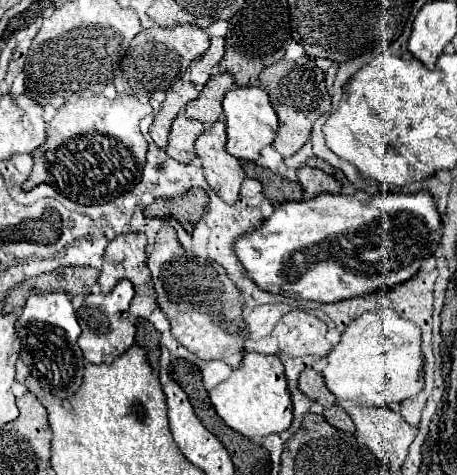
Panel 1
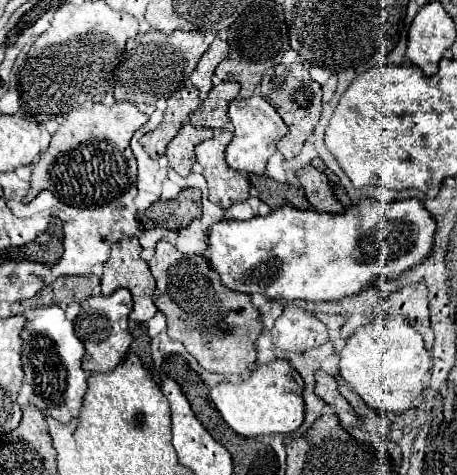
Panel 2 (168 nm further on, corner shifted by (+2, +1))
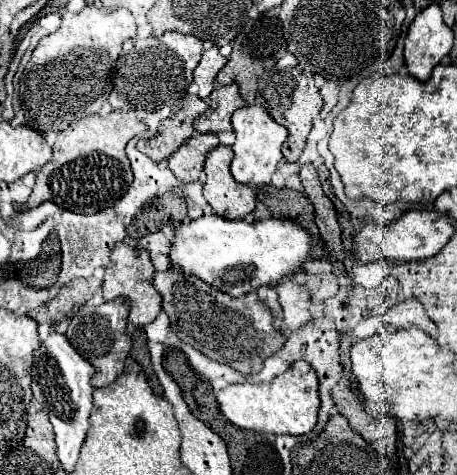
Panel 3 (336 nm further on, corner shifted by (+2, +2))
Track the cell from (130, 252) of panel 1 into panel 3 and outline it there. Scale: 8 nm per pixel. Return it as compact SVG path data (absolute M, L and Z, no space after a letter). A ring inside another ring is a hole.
M118 242L110 254L110 264L106 266L104 274L104 300L114 300L118 296L126 296L130 300L130 316L128 322L136 326L144 326L152 322L158 316L158 310L162 306L162 298L152 286L152 274L154 266L150 262L150 256L144 248L132 248L124 242Z

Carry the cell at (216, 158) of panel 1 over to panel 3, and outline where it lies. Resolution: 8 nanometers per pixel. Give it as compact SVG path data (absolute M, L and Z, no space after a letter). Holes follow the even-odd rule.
M218 144L206 154L204 198L218 216L244 218L254 210L256 194L250 186L240 186L230 174L232 148Z

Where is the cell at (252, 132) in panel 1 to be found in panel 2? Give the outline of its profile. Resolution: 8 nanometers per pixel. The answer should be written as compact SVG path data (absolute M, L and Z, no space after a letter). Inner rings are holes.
M252 95L248 99L234 99L230 103L228 115L234 125L234 139L226 147L228 167L242 175L248 175L248 173L264 175L266 163L274 155L278 141L288 133L286 123L276 113L276 109L272 105L268 105L268 101L264 101L260 95Z

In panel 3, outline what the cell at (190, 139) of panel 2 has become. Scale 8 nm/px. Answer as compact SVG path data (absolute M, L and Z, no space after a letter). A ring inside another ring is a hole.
M196 134L168 158L168 166L180 182L196 182L202 176L206 152L214 146L218 146L216 134Z

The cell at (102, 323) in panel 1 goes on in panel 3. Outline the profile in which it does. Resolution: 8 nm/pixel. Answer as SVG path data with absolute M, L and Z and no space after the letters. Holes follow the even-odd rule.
M120 296L112 302L104 302L100 306L88 306L84 304L72 318L66 336L70 338L72 346L84 356L88 358L88 362L94 366L94 376L92 376L92 384L94 388L102 388L108 386L110 382L116 380L116 376L124 370L124 360L132 348L132 340L126 332L126 320L128 320L128 310L130 310L130 302L128 298ZM100 314L100 326L98 322L94 322L94 316Z

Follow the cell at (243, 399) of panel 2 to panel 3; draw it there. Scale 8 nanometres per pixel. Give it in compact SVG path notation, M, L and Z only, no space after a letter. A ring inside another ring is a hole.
M292 362L290 368L272 382L262 384L230 384L216 394L222 414L242 430L270 432L270 434L308 434L316 426L318 416L318 378L308 362Z

